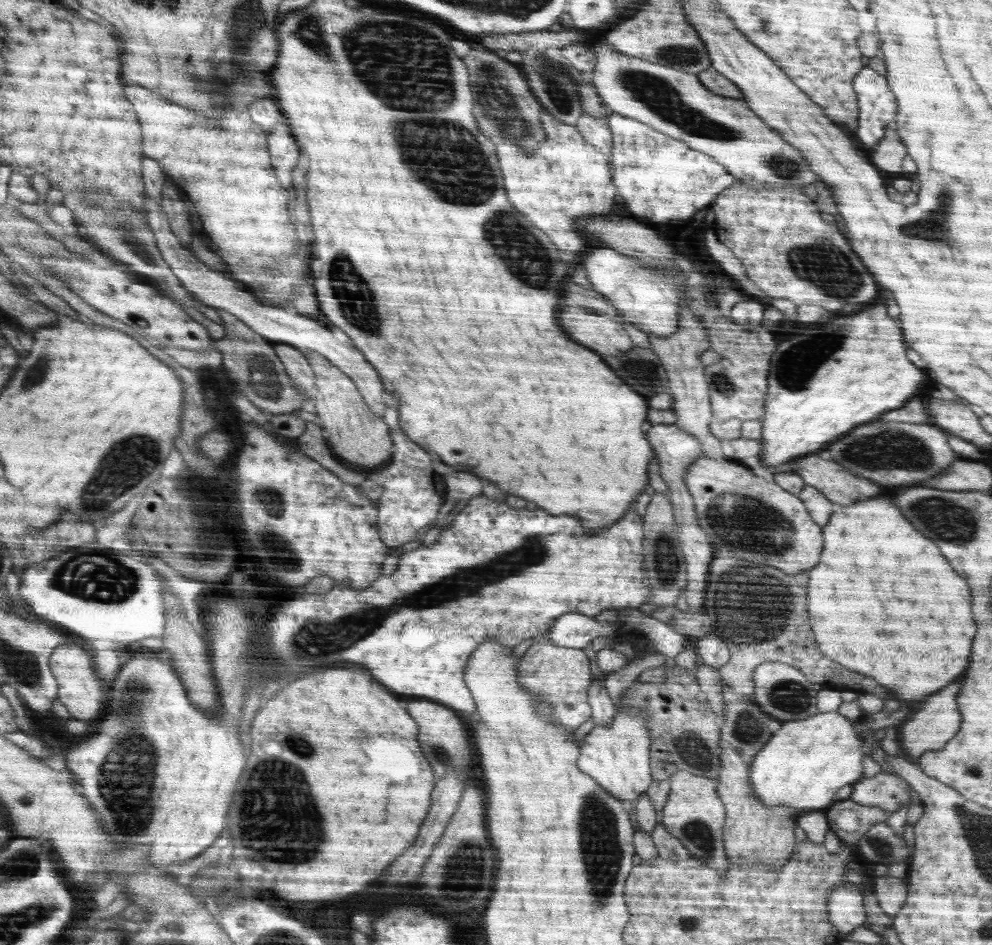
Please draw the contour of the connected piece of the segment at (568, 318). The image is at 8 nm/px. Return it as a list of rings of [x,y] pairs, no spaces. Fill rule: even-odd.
[[[564,306],[564,312],[560,312],[560,324],[568,328],[568,336],[572,336],[572,340],[580,340],[586,348],[602,354],[616,356],[618,352],[626,353],[632,348],[632,340],[622,322],[614,322],[611,317],[600,316],[590,309]]]

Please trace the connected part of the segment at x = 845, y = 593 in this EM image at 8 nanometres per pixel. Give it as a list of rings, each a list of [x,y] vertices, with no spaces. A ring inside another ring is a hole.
[[[872,498],[872,500],[860,500],[858,504],[852,504],[848,508],[844,508],[842,512],[834,514],[830,518],[830,522],[824,528],[824,540],[828,540],[828,544],[824,544],[824,560],[820,560],[820,564],[816,568],[812,568],[812,584],[808,584],[808,608],[812,608],[812,632],[816,632],[816,640],[820,640],[820,652],[824,652],[824,656],[828,656],[830,660],[836,660],[840,664],[844,664],[844,668],[852,668],[854,672],[866,674],[870,678],[874,678],[880,686],[884,686],[894,698],[904,700],[910,704],[918,704],[920,700],[926,699],[928,694],[938,692],[940,688],[948,686],[950,682],[954,682],[958,676],[962,676],[968,668],[970,662],[970,648],[972,648],[972,638],[976,636],[976,624],[972,620],[972,612],[970,612],[970,592],[966,582],[950,568],[950,564],[946,562],[946,558],[938,552],[938,548],[924,538],[920,532],[916,532],[910,522],[898,512],[898,508],[892,504],[892,500],[888,498]]]

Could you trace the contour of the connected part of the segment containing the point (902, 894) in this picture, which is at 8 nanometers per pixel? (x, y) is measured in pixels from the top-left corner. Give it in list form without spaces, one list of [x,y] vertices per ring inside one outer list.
[[[886,876],[872,879],[872,883],[880,908],[894,918],[905,905],[907,884]]]

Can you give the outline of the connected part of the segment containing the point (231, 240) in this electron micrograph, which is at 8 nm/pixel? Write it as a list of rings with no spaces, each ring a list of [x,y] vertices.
[[[126,78],[124,82],[144,124],[146,152],[164,164],[168,180],[182,192],[192,210],[196,232],[202,232],[210,248],[232,266],[236,280],[246,282],[256,298],[266,298],[260,302],[274,307],[290,302],[296,306],[294,312],[318,320],[320,310],[312,284],[302,278],[308,266],[308,248],[298,248],[286,210],[288,192],[280,188],[270,164],[268,134],[244,112],[230,110],[226,120],[210,120]]]

